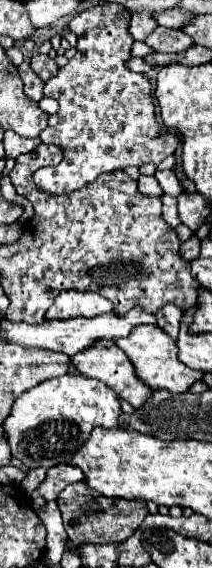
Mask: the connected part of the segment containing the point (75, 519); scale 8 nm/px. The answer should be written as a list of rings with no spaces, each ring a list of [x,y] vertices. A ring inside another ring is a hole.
[[[78,481],[68,485],[58,495],[58,507],[64,517],[64,529],[68,533],[68,539],[78,547],[82,541],[90,543],[112,543],[122,541],[134,533],[134,529],[140,527],[144,517],[148,515],[146,501],[126,501],[118,497],[104,497],[90,489],[86,481]],[[86,507],[98,507],[96,511],[86,511]]]

